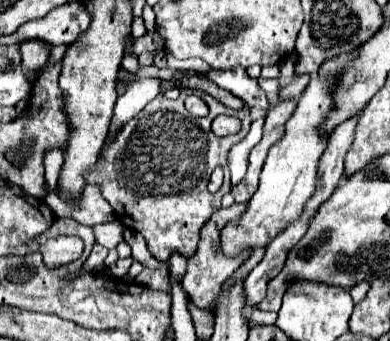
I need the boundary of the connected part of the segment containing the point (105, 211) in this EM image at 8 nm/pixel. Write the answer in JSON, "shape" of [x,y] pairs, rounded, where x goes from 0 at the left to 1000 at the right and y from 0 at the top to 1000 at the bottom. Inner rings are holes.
{"shape":[[[221,543],[221,554],[205,566],[205,584],[190,584],[190,595],[154,589],[154,578],[144,578],[138,566],[123,566],[113,589],[144,636],[185,636],[210,660],[236,666],[251,654],[292,648],[292,613],[277,601],[277,589],[267,589],[262,566],[236,543]]]}

